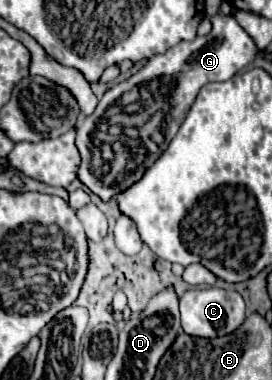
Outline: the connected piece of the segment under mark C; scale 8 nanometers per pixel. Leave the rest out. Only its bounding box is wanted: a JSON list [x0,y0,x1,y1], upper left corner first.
[180,288,244,338]

